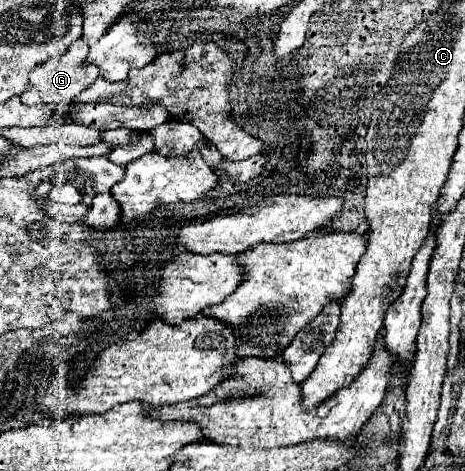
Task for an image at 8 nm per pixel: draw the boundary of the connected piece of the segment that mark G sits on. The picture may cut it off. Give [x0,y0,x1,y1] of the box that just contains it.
[21,41,99,105]

